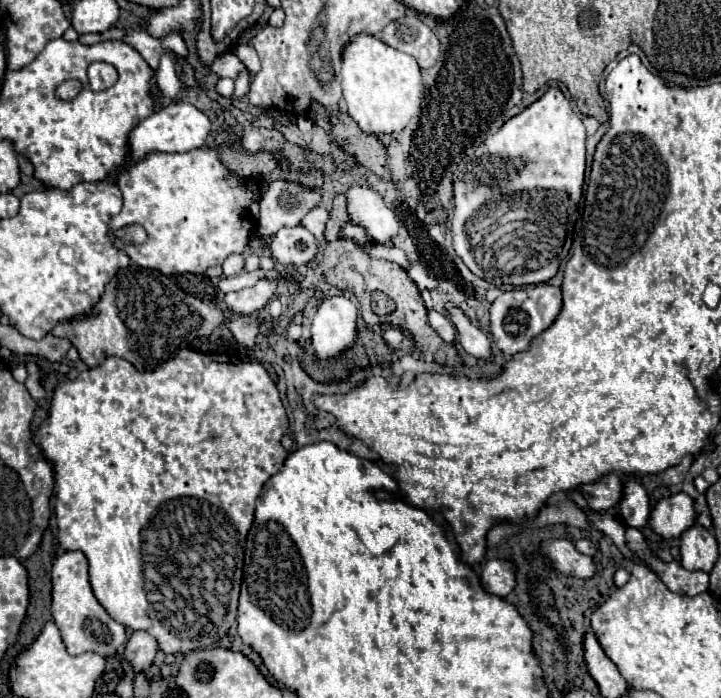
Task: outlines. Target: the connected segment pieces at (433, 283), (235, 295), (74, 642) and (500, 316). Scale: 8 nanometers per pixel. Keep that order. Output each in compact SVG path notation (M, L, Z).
M410 260L410 268L408 268L408 276L412 278L412 282L420 288L420 290L438 290L438 280L418 262Z
M258 280L254 286L250 288L244 288L244 290L238 290L238 292L230 292L226 294L226 304L228 304L228 310L234 312L234 314L252 314L256 312L258 308L264 308L276 294L276 284L274 280Z
M80 550L64 552L52 566L52 616L70 654L92 650L108 658L126 642L126 628L112 620L104 606L96 600L88 580L88 560Z
M532 284L532 286L504 292L492 302L490 308L490 332L496 348L506 356L526 352L530 348L532 338L544 332L556 320L560 310L562 310L560 288L550 284Z

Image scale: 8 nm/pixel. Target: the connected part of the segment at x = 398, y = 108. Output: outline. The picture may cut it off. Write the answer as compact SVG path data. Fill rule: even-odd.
M366 32L352 36L350 42L344 46L342 92L344 92L344 102L346 102L348 114L358 122L358 126L366 134L374 134L374 136L394 134L394 132L404 130L414 118L420 116L420 108L422 108L422 100L424 100L424 84L422 84L422 76L420 76L420 68L418 68L416 60L412 56L388 46L378 36L372 36Z

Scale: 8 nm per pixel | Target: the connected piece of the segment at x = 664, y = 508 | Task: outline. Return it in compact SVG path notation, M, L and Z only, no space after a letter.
M678 492L674 496L662 498L652 508L648 526L662 538L678 538L694 522L696 522L696 510L692 498L684 492Z

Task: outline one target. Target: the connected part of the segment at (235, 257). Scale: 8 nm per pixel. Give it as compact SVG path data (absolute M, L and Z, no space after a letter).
M230 254L224 264L222 264L222 270L224 270L224 276L236 276L244 270L244 256L240 254Z

